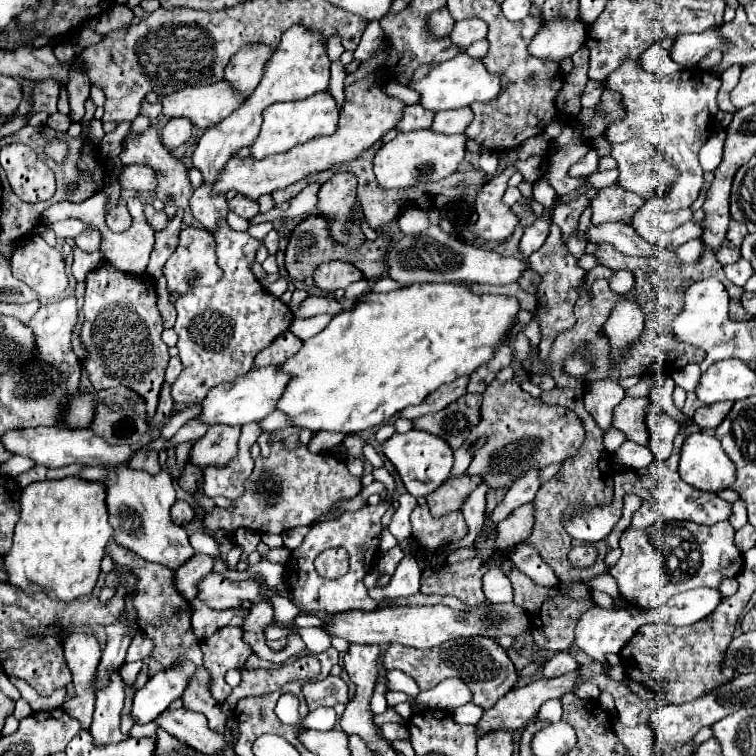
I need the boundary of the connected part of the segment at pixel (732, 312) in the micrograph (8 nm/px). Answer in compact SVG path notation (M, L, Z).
M735 299L735 301L731 303L731 307L729 307L729 317L731 317L733 321L749 321L749 319L753 319L753 317L749 317L749 313L745 313L745 309L743 309L743 305L741 305L739 299Z

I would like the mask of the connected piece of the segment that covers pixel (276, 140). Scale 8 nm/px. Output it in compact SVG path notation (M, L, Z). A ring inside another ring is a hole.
M321 91L305 101L285 101L285 103L273 103L263 111L263 123L261 133L251 147L251 155L255 159L265 159L269 155L287 151L295 147L297 143L305 143L315 135L333 135L337 131L339 123L339 107L331 93Z

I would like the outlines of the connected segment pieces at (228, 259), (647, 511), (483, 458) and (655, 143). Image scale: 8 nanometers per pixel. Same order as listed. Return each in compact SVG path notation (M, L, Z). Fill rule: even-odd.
M225 221L219 225L215 241L217 265L223 271L219 283L207 289L189 289L175 301L175 333L179 335L177 349L183 371L171 385L171 395L183 405L201 403L213 387L245 375L253 367L255 355L285 333L293 321L291 309L269 295L249 269L259 241L249 233L233 231Z
M679 453L671 455L667 461L661 463L653 461L645 469L629 469L615 473L615 497L621 499L627 493L635 493L643 501L633 515L631 527L645 529L653 523L667 523L667 521L695 521L699 525L715 525L719 521L729 519L731 503L713 493L697 493L697 489L681 481L677 465L679 465Z
M517 381L509 383L491 383L483 391L483 403L481 403L481 421L471 429L471 435L467 437L467 445L475 445L483 441L483 445L473 453L473 461L467 469L467 475L479 475L485 485L489 485L493 491L511 487L521 475L525 475L531 469L543 469L551 463L561 463L577 453L581 443L585 441L585 427L583 421L567 407L551 407L541 403L539 399L525 393Z
M627 57L627 59L623 59L623 61L621 61L621 65L619 65L619 67L617 67L617 69L613 71L613 73L609 73L609 75L607 75L607 79L605 79L605 89L609 89L609 91L615 91L615 93L619 93L619 95L621 95L621 105L625 107L625 117L623 117L623 119L619 119L619 121L613 121L613 123L609 123L609 127L607 127L607 131L605 131L605 139L607 139L609 143L619 143L619 145L611 145L611 147L613 147L613 151L611 151L611 155L615 157L615 161L617 161L617 171L619 171L619 179L617 179L617 183L619 183L619 187L623 187L623 189L627 189L627 191L633 191L633 193L637 193L637 195L639 195L639 197L643 197L643 199L649 199L649 197L651 197L651 199L649 199L649 201L645 201L645 205L643 205L641 209L637 211L637 217L633 217L633 229L635 229L635 231L637 231L637 233L639 233L639 235L641 235L643 239L645 239L646 241L649 241L649 243L653 243L653 241L657 241L657 237L655 237L654 235L655 230L654 228L651 228L651 221L650 221L651 219L654 219L655 220L654 223L656 223L657 220L655 218L657 218L658 214L660 215L660 213L665 213L667 211L679 211L679 209L683 209L683 207L691 207L691 203L693 203L693 201L695 201L695 199L699 197L699 189L701 189L701 185L703 185L703 169L701 169L701 165L699 165L699 157L697 157L697 155L699 155L699 149L701 149L701 147L705 145L705 141L707 141L707 137L709 137L709 133L711 133L711 123L713 123L713 119L715 119L715 115L717 115L717 111L719 111L719 109L717 109L717 103L715 103L715 97L717 97L717 91L719 91L719 85L721 85L721 81L719 81L719 77L717 77L715 73L711 73L711 71L705 71L705 69L691 69L691 71L683 71L683 73L677 73L677 77L663 77L663 75L655 75L655 73L647 73L647 71L645 71L645 69L641 67L641 61L639 61L639 59L629 59L629 57ZM668 191L669 191L669 195L665 195L665 197L657 197L657 195L655 195L655 193L657 192L660 192L660 194L666 194L668 193Z

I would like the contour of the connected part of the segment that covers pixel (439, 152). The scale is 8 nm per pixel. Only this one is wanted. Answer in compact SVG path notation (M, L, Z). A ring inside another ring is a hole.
M417 129L417 131L399 133L391 143L385 143L373 159L373 169L383 189L405 189L405 187L415 187L417 183L433 183L455 173L461 161L465 159L465 151L467 151L465 133L445 135L433 129ZM425 165L431 167L429 173L423 173Z

